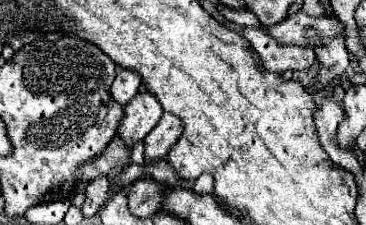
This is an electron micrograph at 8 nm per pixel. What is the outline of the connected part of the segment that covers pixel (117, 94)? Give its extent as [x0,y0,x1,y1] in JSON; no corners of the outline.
[111,66,141,104]

